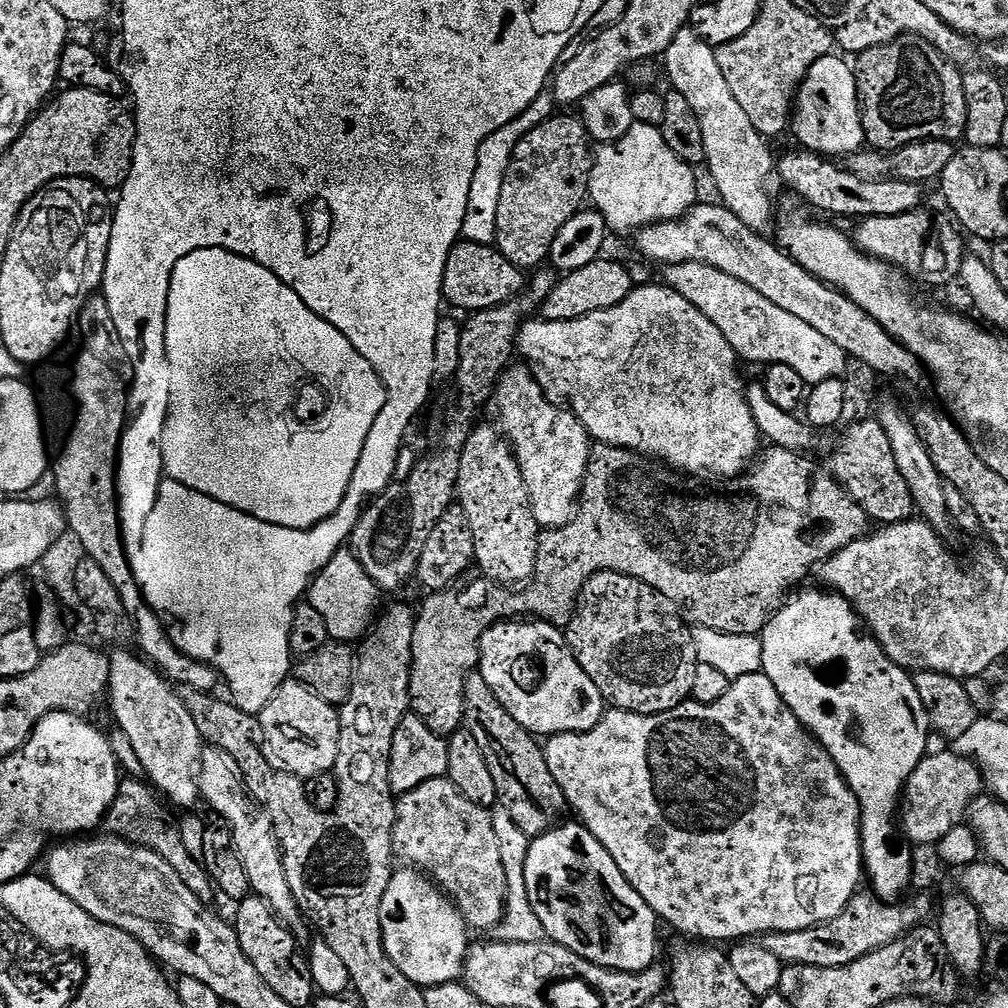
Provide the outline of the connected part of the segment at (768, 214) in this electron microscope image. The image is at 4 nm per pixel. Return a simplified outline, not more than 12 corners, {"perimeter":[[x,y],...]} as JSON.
{"perimeter":[[684,26],[664,51],[698,114],[719,203],[773,227],[769,141],[735,100],[716,49]]}

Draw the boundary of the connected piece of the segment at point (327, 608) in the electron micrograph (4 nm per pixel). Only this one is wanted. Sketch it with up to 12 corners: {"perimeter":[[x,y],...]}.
{"perimeter":[[345,546],[306,598],[329,639],[363,639],[381,593]]}

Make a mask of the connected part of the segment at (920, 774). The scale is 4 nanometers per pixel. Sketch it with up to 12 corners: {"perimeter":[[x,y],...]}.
{"perimeter":[[925,755],[898,823],[916,846],[938,845],[985,788],[975,761]]}

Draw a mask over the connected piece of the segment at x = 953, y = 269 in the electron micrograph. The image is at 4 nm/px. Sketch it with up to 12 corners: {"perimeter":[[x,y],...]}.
{"perimeter":[[924,206],[860,220],[854,243],[924,284],[948,284],[966,259],[955,223]]}

